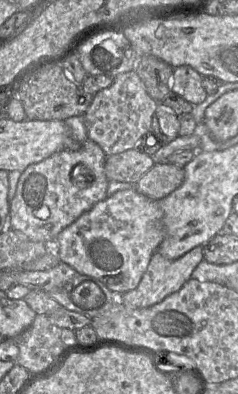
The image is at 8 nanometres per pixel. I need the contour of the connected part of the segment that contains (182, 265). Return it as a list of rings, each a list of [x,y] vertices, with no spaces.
[[[196,246],[176,260],[169,260],[155,251],[137,288],[118,296],[118,301],[131,309],[148,308],[160,303],[167,296],[179,291],[191,278],[198,264],[203,260],[203,246]]]

